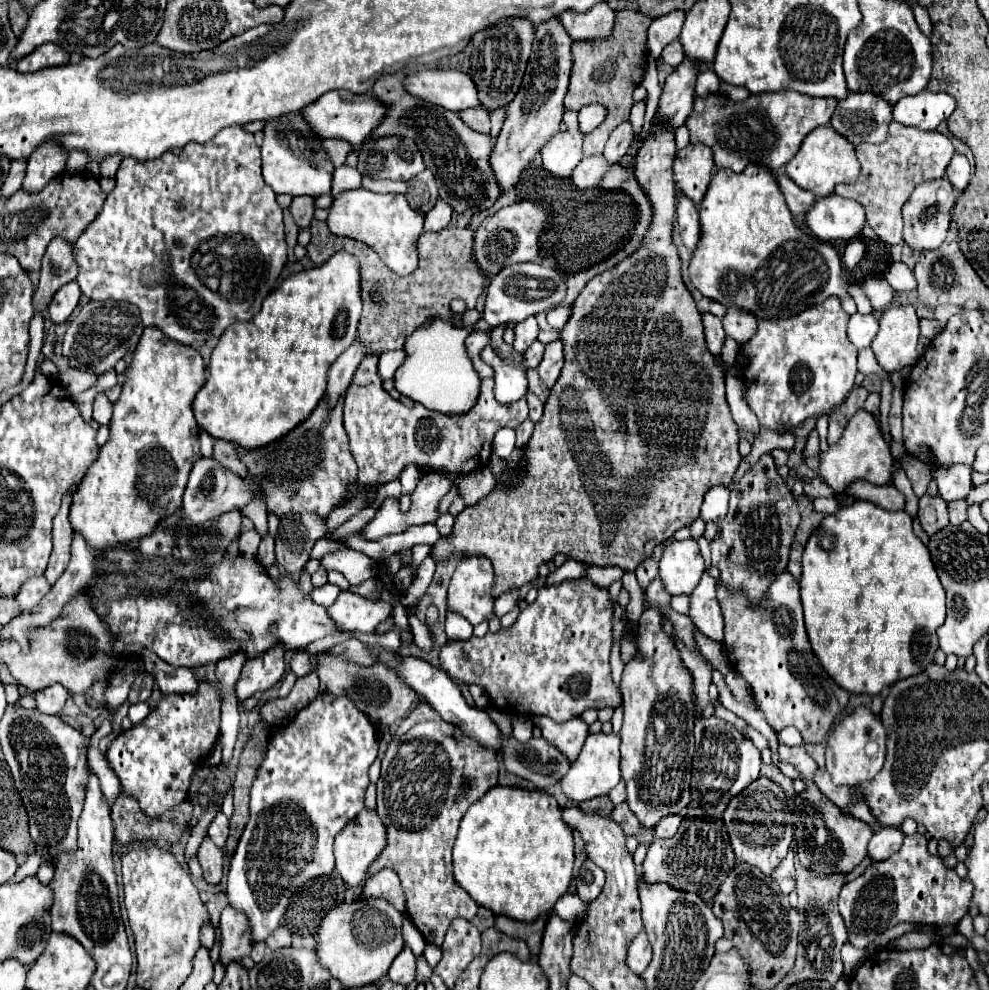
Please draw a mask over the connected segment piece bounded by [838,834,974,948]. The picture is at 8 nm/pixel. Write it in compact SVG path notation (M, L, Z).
M922 834L906 836L906 842L902 844L902 850L898 854L892 854L888 860L872 862L864 874L860 874L856 880L846 882L842 886L838 906L840 914L848 928L848 940L856 948L866 948L880 932L886 928L898 924L898 922L920 922L920 924L932 924L932 926L956 926L958 920L968 912L970 894L972 894L970 880L960 878L952 868L944 864L944 858L938 854L928 852L928 838Z

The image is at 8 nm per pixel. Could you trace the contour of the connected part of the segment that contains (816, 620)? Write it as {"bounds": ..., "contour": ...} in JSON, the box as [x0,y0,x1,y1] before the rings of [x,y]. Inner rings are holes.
{"bounds":[800,500,946,696],"contour":[[[856,500],[852,506],[840,508],[836,514],[830,514],[822,520],[818,530],[810,536],[804,556],[802,556],[802,580],[800,580],[800,592],[802,592],[802,606],[804,606],[804,620],[806,620],[806,630],[808,638],[812,644],[814,654],[820,658],[820,662],[826,666],[826,672],[850,694],[868,694],[876,696],[884,686],[892,686],[894,682],[920,674],[928,664],[934,660],[934,652],[938,650],[938,638],[936,638],[936,628],[944,622],[946,618],[946,602],[944,602],[944,588],[938,580],[938,574],[932,566],[932,558],[928,554],[928,548],[922,544],[920,538],[912,532],[912,518],[908,512],[898,510],[898,512],[886,512],[872,502],[866,500]]]}

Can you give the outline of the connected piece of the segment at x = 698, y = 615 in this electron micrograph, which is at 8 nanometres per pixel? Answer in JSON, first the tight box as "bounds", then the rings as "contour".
{"bounds":[688,572,724,642],"contour":[[[704,572],[700,584],[690,594],[690,612],[688,616],[694,620],[696,628],[710,636],[716,642],[724,638],[724,618],[720,610],[720,602],[716,598],[716,580]]]}

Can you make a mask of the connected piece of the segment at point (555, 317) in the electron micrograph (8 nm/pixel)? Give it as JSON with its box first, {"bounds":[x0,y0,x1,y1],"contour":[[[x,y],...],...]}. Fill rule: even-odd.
{"bounds":[548,306,570,332],"contour":[[[558,306],[558,308],[554,308],[554,310],[548,312],[548,324],[550,324],[554,330],[560,332],[562,326],[566,324],[568,316],[570,316],[570,308],[568,308],[568,306]]]}

